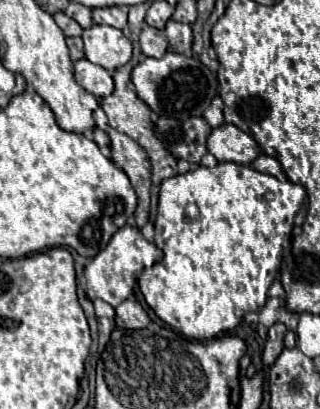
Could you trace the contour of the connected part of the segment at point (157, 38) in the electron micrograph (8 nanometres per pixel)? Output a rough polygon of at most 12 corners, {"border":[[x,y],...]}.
{"border":[[141,30],[141,51],[161,59],[167,53],[164,31]]}

